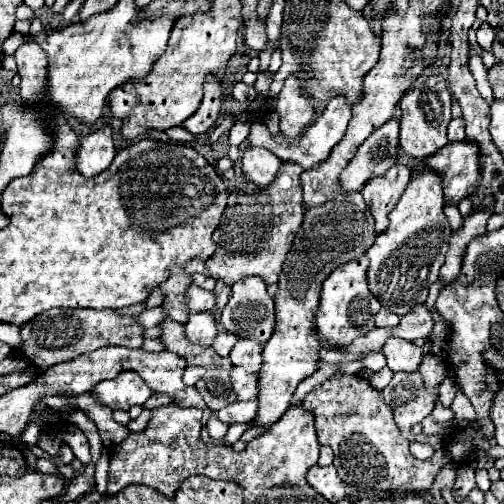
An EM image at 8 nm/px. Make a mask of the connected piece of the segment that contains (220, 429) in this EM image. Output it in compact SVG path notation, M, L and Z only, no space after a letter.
M212 414L212 418L208 420L208 428L210 428L210 426L212 426L212 438L214 438L214 440L224 438L224 434L228 432L228 424L220 422L220 420L216 418L216 414Z

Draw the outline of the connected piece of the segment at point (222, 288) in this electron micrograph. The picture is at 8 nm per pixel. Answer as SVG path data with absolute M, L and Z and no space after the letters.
M218 280L216 288L214 288L214 296L216 296L216 306L214 306L212 312L220 312L230 298L230 286L226 286L222 280Z

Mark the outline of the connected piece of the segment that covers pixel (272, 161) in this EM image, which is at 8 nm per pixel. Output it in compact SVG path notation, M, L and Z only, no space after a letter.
M246 148L242 152L242 174L258 188L266 188L276 180L282 160L266 148Z

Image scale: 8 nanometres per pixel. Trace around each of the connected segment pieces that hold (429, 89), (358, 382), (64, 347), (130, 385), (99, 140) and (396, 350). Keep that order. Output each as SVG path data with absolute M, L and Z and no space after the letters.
M430 76L422 86L410 88L402 96L402 102L400 102L400 110L402 110L400 148L404 154L418 158L418 160L424 160L448 144L446 128L452 120L450 104L452 104L452 96L450 96L448 84L442 76Z
M340 374L316 386L304 398L304 408L312 408L316 416L316 432L320 445L328 445L334 450L334 466L340 480L350 488L374 488L384 492L426 492L436 476L436 472L452 462L443 449L435 451L435 456L422 462L416 460L408 450L408 440L392 422L392 410L380 398L366 380L356 378L356 374Z
M50 308L38 318L20 326L22 344L18 352L38 370L48 370L58 362L66 362L68 358L76 358L76 354L88 354L102 346L128 346L140 348L144 328L136 322L136 318L116 316L112 310L92 310L92 308Z
M124 372L114 380L98 382L92 394L110 410L128 412L134 404L144 404L152 396L152 390L136 372Z
M96 130L92 134L88 134L86 138L80 140L80 148L78 148L78 170L84 176L96 176L102 170L106 170L110 166L110 162L116 156L116 146L112 140L112 134L104 132L104 130Z
M388 338L382 352L392 372L416 372L424 356L424 350L420 346L402 338Z

